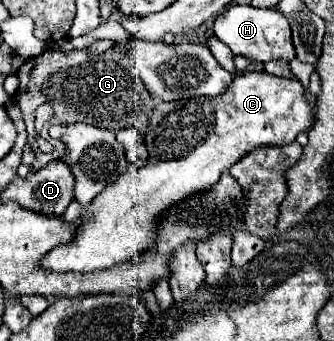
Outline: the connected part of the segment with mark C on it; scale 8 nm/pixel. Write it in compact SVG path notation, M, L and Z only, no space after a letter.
M243 72L237 74L231 82L231 86L217 98L189 98L189 100L177 100L177 102L161 102L149 120L145 144L149 148L149 160L143 168L129 166L123 176L117 178L87 210L87 214L81 218L81 228L77 238L67 246L57 246L47 254L47 258L41 262L43 268L55 270L55 272L93 272L93 270L105 270L119 262L125 262L133 258L135 254L147 250L151 246L151 238L155 238L155 214L159 210L167 210L171 202L179 202L179 198L187 198L195 194L195 190L207 190L207 186L213 186L223 170L231 168L235 162L239 162L245 154L253 152L259 146L283 146L289 142L295 142L295 138L311 130L315 124L315 108L305 98L305 86L295 78L283 78L273 76L267 72Z

